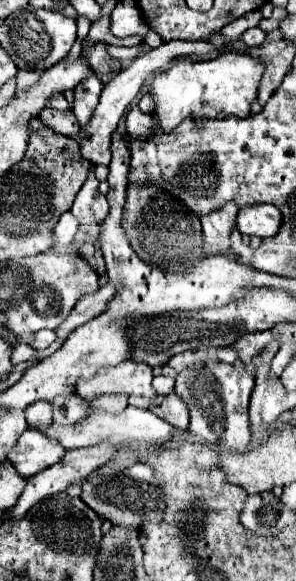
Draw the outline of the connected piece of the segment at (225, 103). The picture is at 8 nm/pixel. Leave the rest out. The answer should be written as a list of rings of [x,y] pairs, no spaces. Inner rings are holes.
[[[222,53],[208,61],[176,61],[168,71],[156,73],[150,83],[150,95],[154,97],[154,119],[162,131],[172,131],[178,123],[194,117],[196,121],[224,119],[230,115],[248,117],[250,103],[258,93],[262,77],[262,61],[242,53]]]

